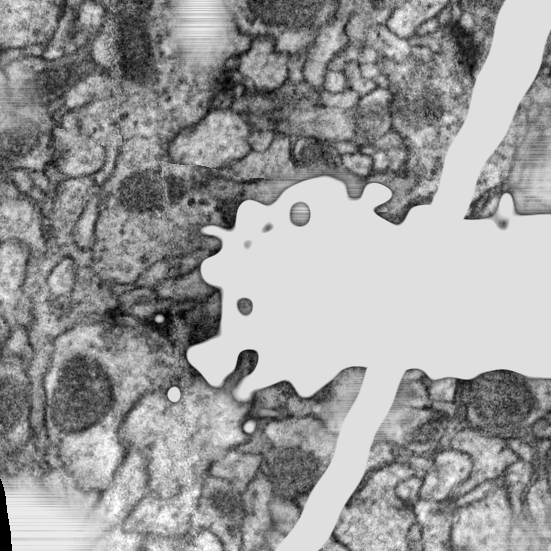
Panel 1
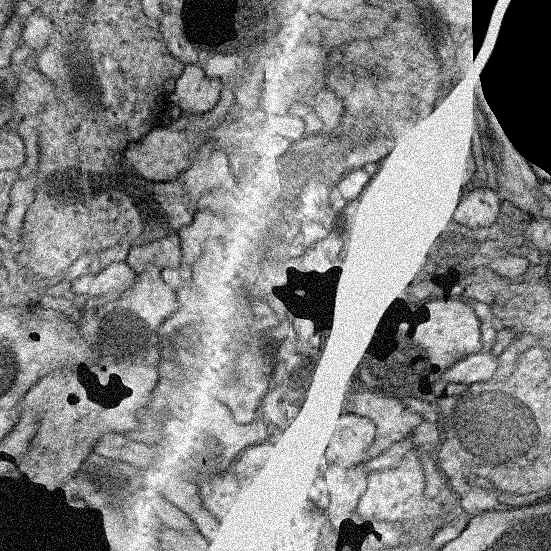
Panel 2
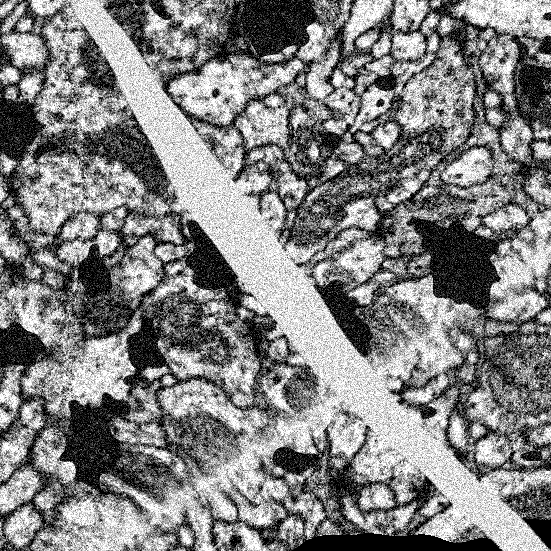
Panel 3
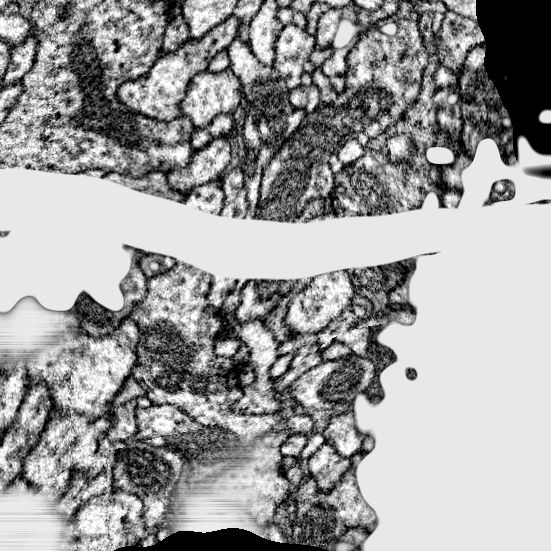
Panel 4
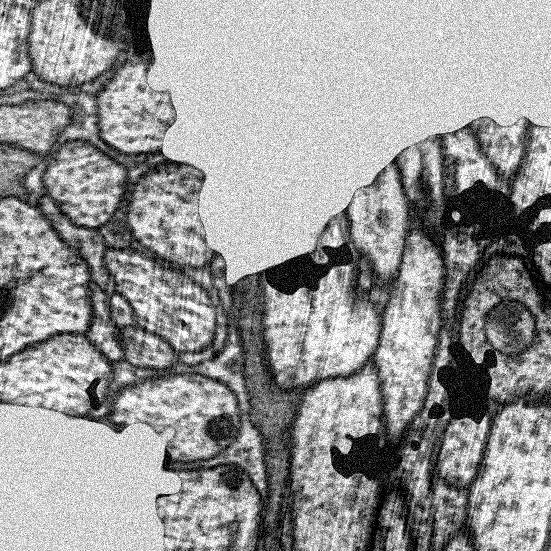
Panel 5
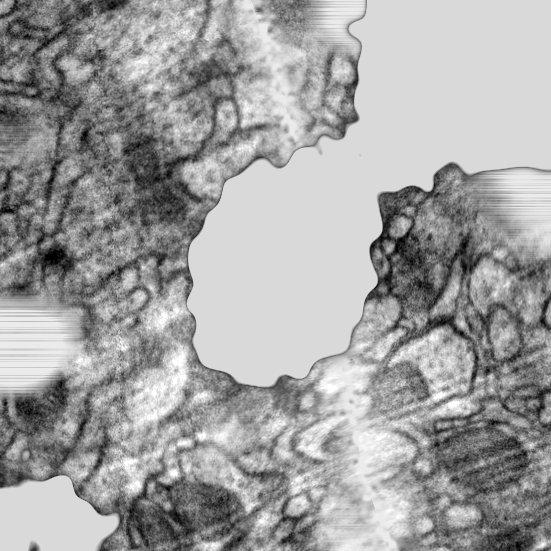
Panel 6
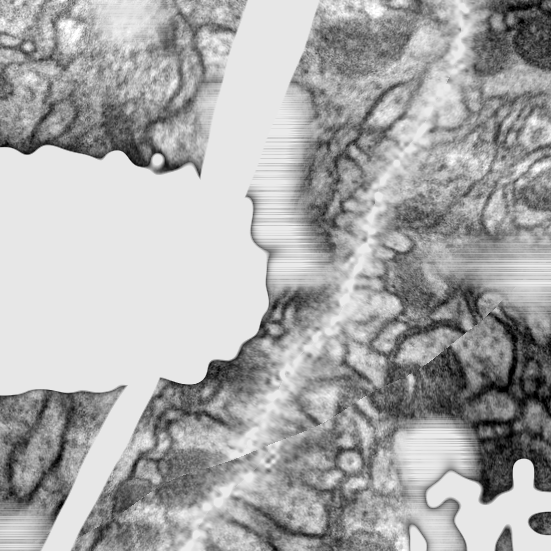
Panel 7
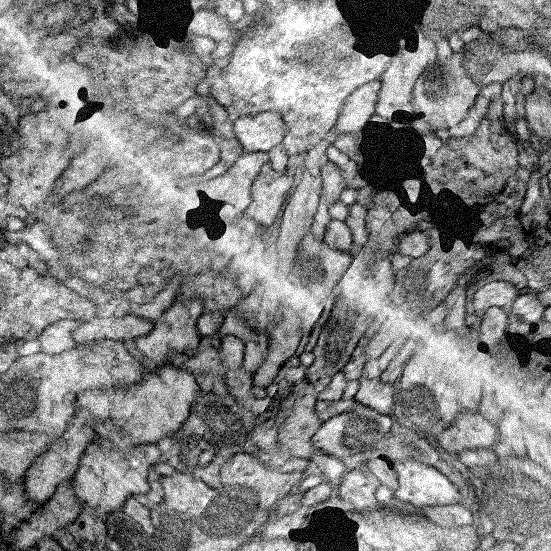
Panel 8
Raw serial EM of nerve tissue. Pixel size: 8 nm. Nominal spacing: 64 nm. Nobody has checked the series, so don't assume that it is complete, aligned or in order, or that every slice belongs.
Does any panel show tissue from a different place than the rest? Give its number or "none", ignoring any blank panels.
5

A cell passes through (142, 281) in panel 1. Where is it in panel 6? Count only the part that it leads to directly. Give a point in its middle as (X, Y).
(128, 279)

